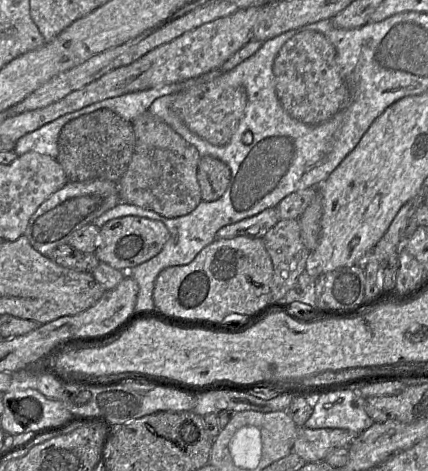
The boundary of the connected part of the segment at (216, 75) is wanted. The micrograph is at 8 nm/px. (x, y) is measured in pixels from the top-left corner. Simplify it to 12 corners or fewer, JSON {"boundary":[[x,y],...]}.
{"boundary":[[222,70],[176,83],[172,109],[199,137],[230,141],[245,113],[243,88]]}

